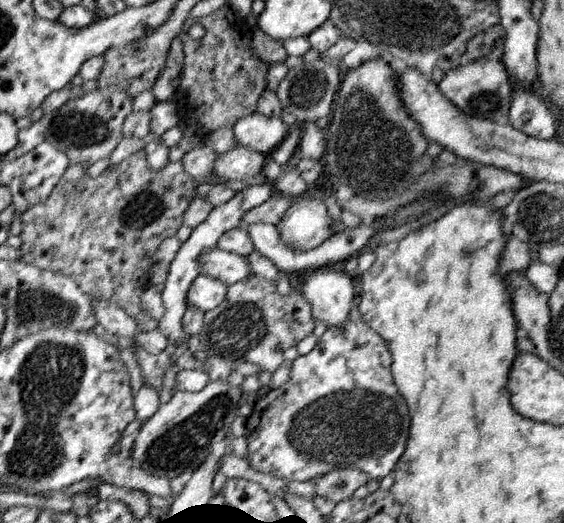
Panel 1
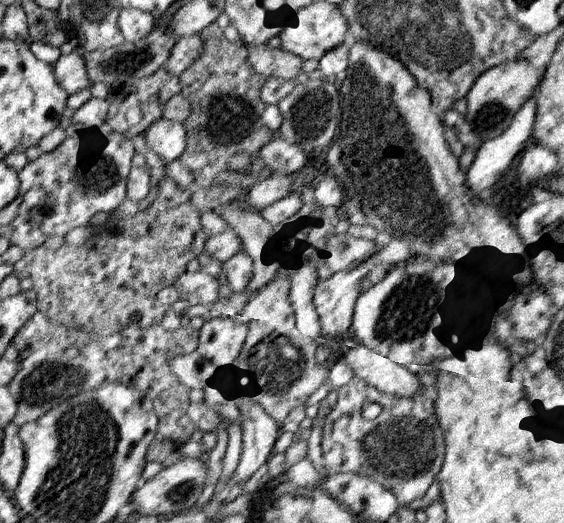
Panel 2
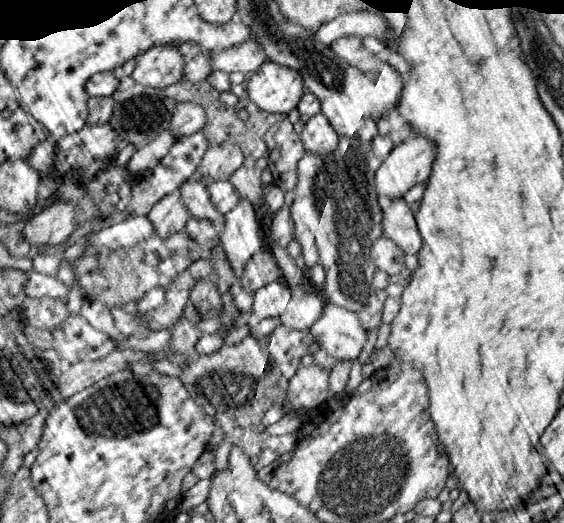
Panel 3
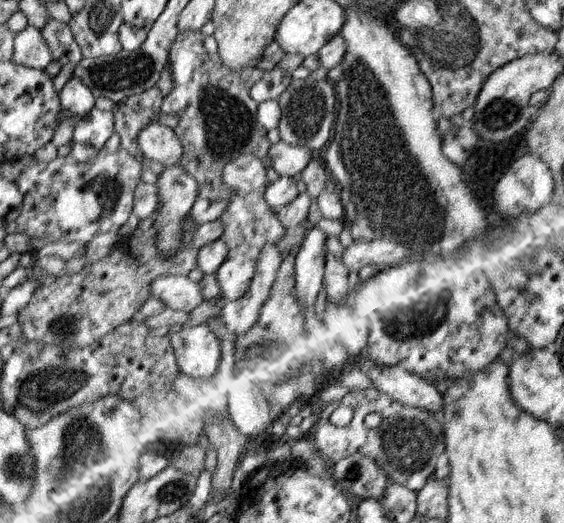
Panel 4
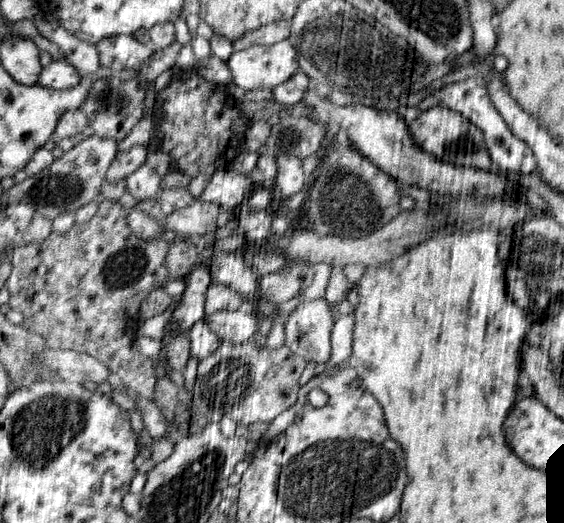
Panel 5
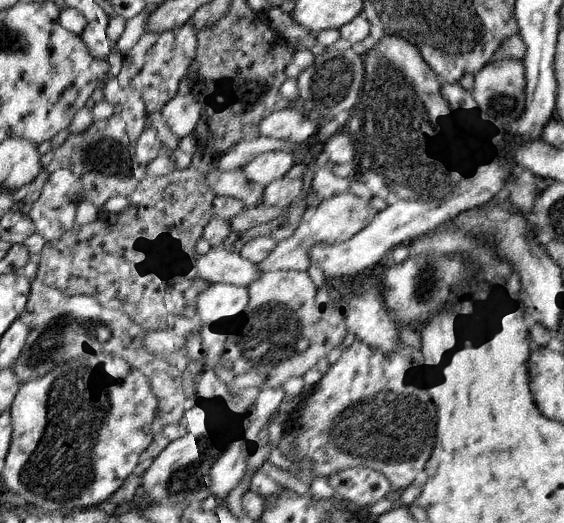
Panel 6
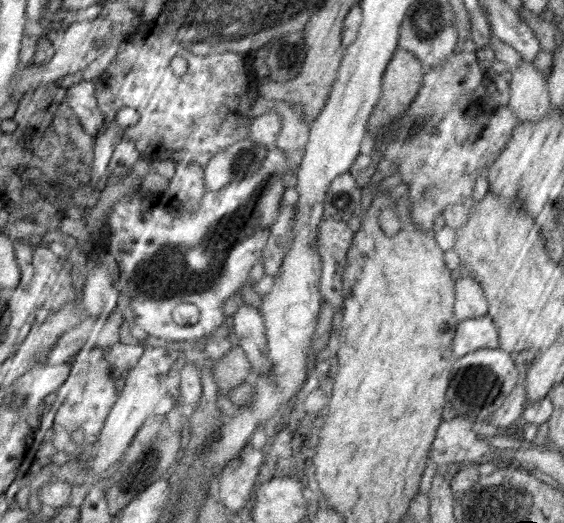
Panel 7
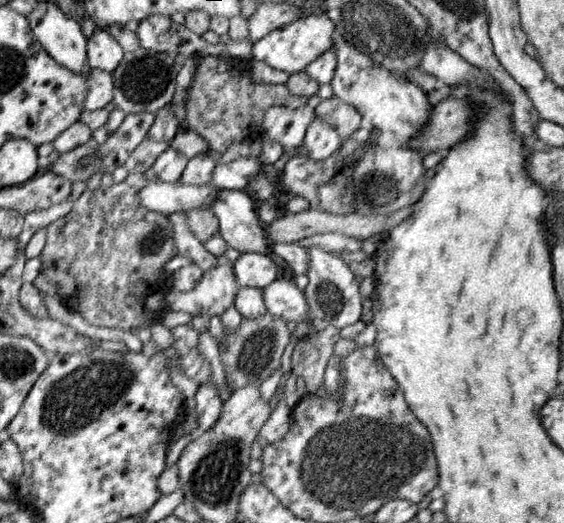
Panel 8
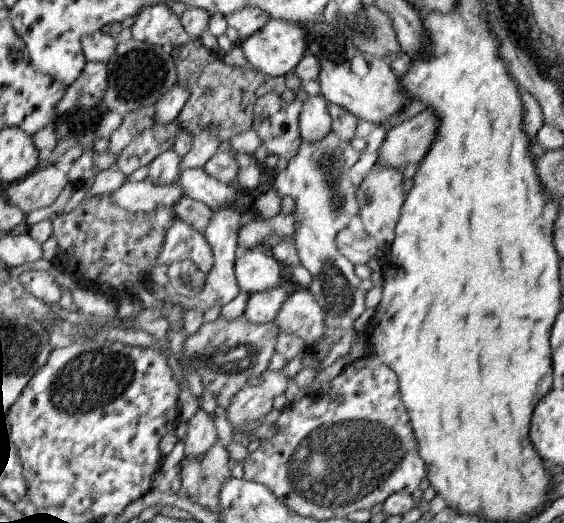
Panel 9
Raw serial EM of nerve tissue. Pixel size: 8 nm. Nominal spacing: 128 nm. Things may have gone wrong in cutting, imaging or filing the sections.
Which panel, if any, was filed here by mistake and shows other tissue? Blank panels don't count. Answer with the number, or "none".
7

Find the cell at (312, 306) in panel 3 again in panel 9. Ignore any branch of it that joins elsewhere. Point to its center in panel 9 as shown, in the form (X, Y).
(262, 306)

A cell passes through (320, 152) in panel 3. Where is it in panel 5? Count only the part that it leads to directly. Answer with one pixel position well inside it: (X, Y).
(290, 179)

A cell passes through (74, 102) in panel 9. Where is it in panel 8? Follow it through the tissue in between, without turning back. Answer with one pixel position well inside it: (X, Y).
(100, 84)

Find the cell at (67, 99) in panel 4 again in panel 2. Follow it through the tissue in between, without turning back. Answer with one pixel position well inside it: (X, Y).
(69, 69)

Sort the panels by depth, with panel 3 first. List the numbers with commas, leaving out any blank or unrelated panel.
3, 9, 8, 5, 1, 6, 2, 4

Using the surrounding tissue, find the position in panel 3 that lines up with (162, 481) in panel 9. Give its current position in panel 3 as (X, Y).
(183, 514)

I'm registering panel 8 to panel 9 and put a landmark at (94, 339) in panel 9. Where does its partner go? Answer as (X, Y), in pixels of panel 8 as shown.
(92, 344)

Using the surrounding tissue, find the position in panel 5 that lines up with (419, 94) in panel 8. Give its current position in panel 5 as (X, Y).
(382, 116)

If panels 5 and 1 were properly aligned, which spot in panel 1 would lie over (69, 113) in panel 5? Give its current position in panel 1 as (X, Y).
(91, 51)

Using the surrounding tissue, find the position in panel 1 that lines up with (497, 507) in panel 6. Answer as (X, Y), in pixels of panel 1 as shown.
(467, 498)

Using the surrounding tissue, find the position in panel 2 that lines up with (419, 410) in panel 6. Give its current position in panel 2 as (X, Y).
(425, 432)

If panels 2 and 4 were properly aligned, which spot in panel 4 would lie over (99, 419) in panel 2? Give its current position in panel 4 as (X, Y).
(93, 423)

